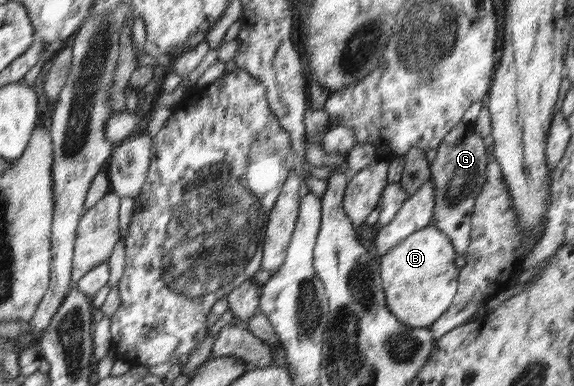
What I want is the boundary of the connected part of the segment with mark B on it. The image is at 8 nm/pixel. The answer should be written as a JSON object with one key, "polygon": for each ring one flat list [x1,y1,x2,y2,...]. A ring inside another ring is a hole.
{"polygon":[[433,224,415,231,387,253,384,253,380,262,381,287,385,295,385,303,395,317,407,326,429,327,452,304,457,292,459,270,455,266,456,252,451,240,445,233,436,229]]}

